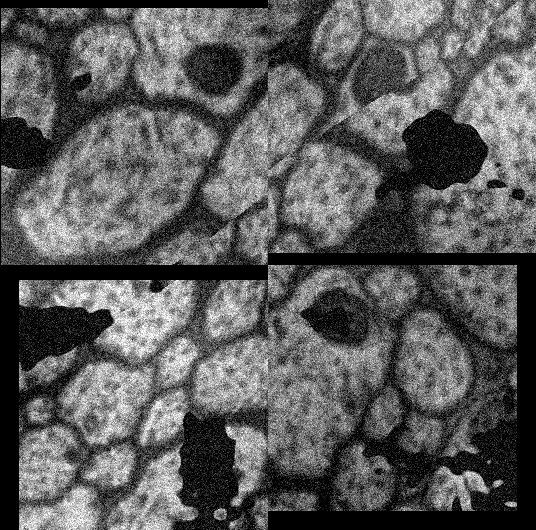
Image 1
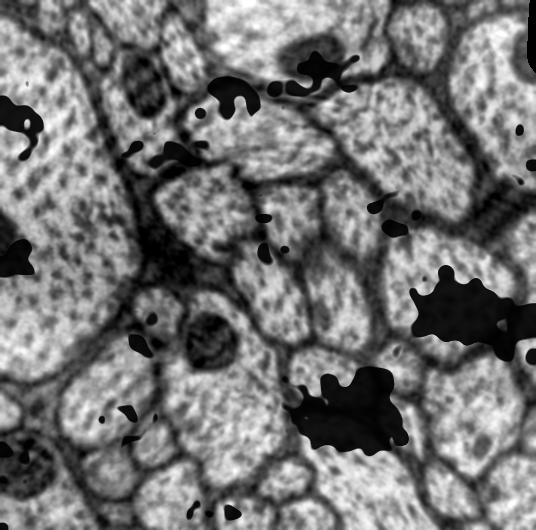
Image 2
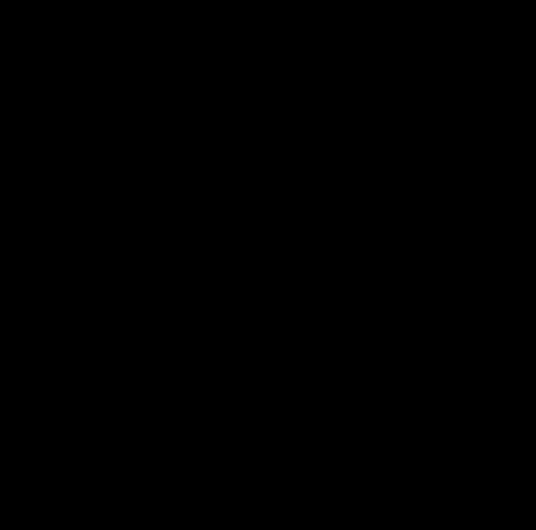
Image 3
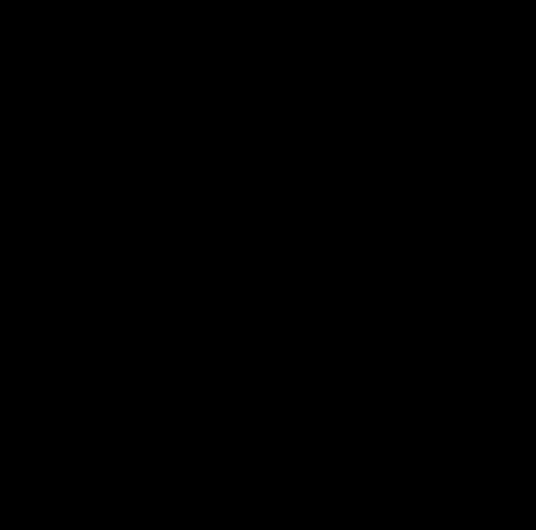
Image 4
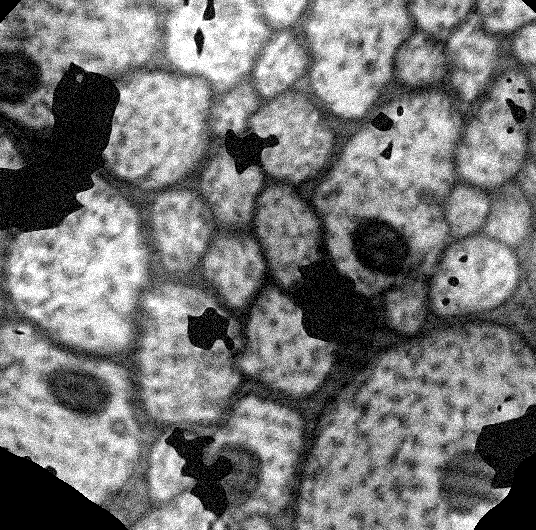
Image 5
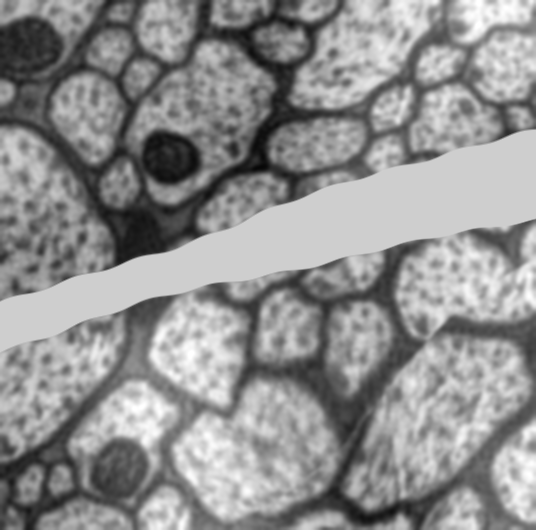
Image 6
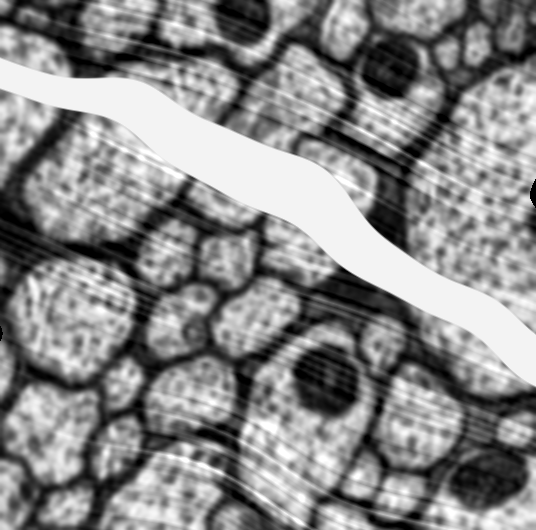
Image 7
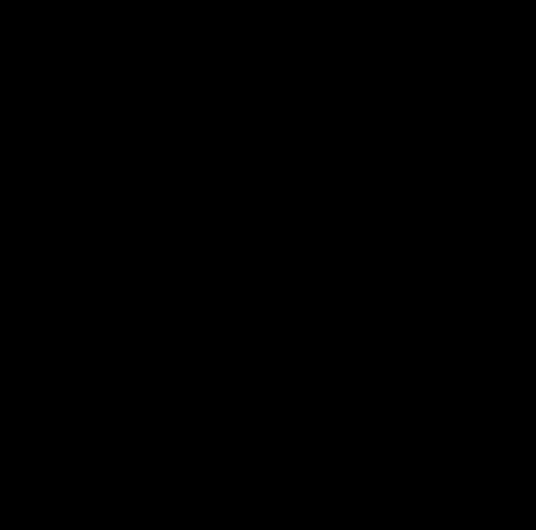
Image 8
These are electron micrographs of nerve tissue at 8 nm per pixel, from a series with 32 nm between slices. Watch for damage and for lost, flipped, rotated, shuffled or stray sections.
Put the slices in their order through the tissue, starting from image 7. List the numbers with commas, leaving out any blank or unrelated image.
7, 6, 2, 1, 5

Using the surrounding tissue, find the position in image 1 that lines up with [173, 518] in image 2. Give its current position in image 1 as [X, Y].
[360, 502]

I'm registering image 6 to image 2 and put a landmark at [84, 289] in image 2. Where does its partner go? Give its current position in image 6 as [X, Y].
[57, 210]

